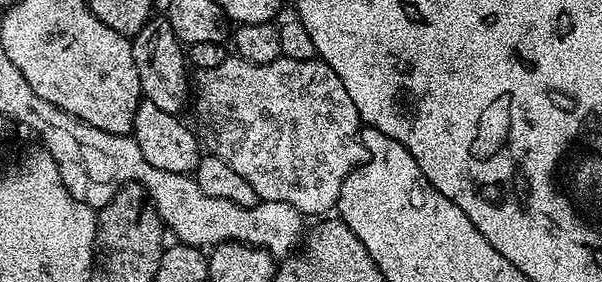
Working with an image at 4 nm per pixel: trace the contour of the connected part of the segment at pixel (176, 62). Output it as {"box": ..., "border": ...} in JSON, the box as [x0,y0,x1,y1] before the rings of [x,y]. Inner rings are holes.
{"box":[131,16,191,115],"border":[[[163,16],[152,17],[144,24],[143,29],[139,30],[139,34],[132,37],[131,46],[142,97],[154,103],[164,113],[178,115],[186,98],[188,101],[191,80],[189,74],[187,78],[188,67],[184,47],[171,30],[168,19]]]}

